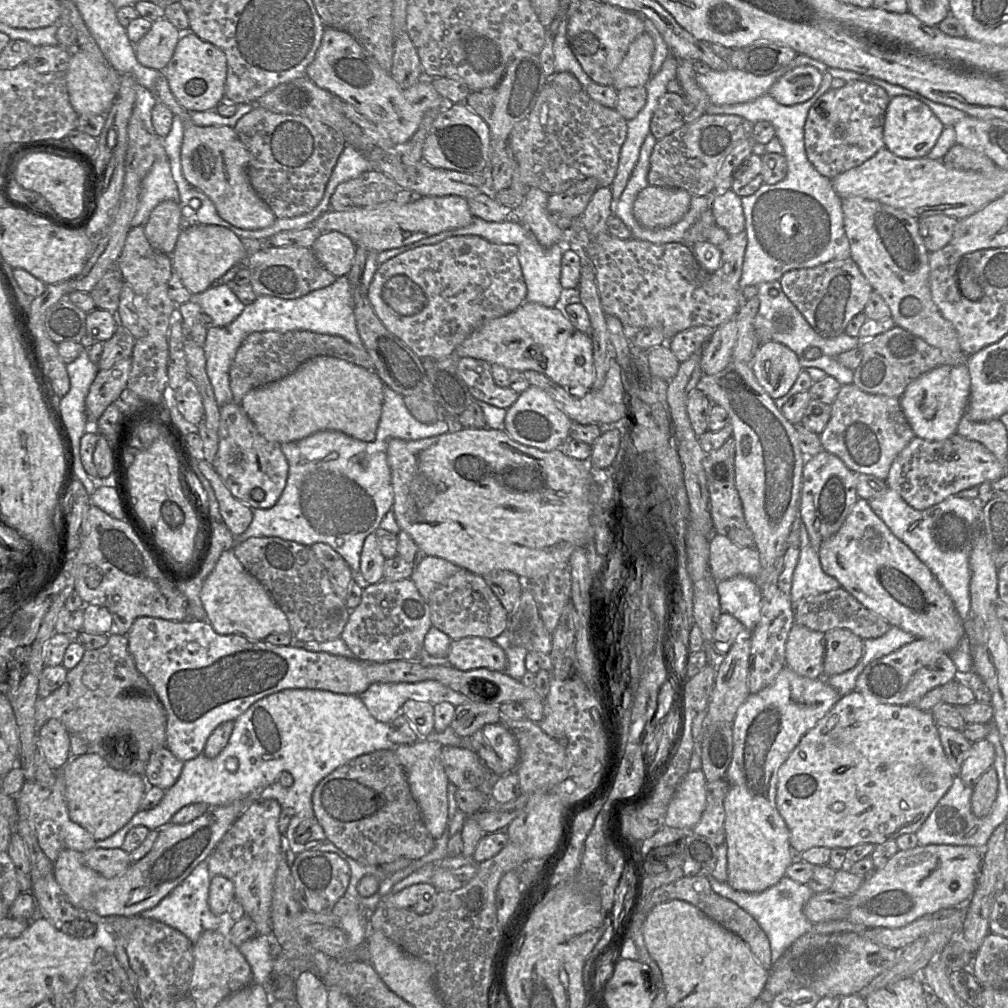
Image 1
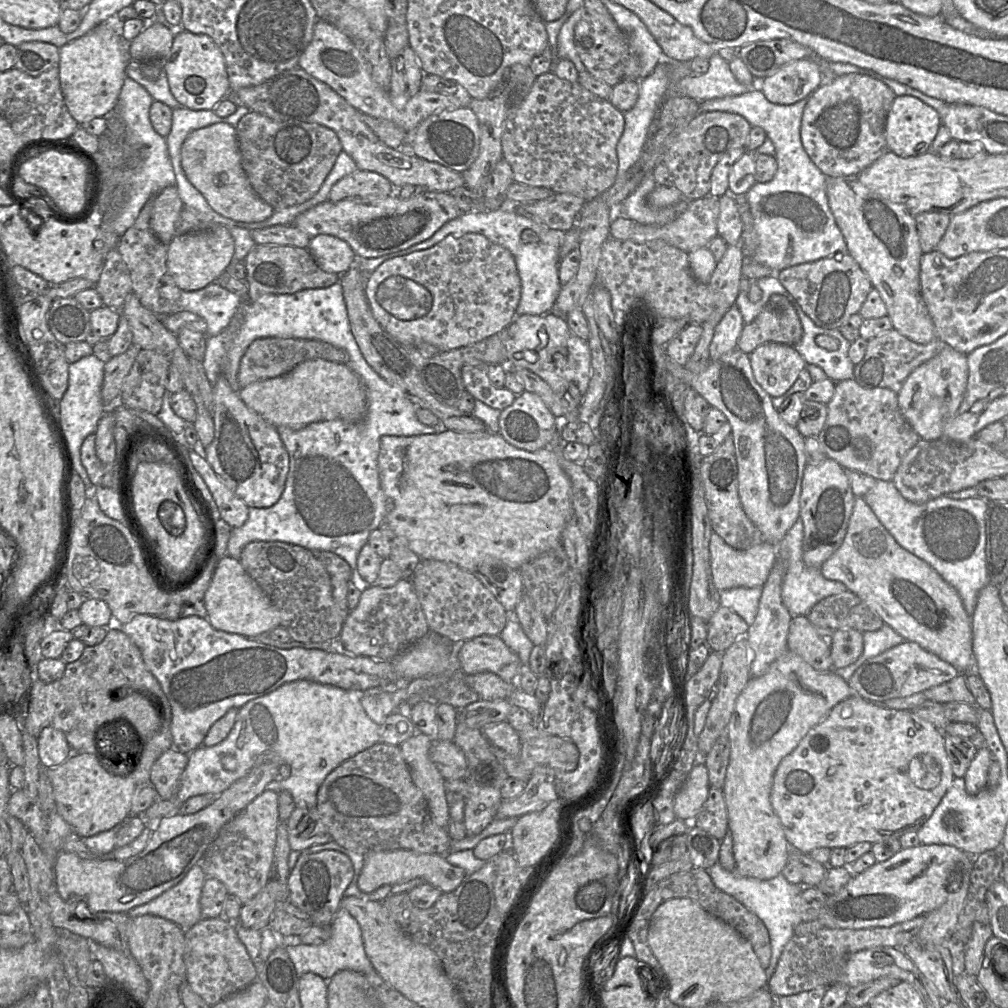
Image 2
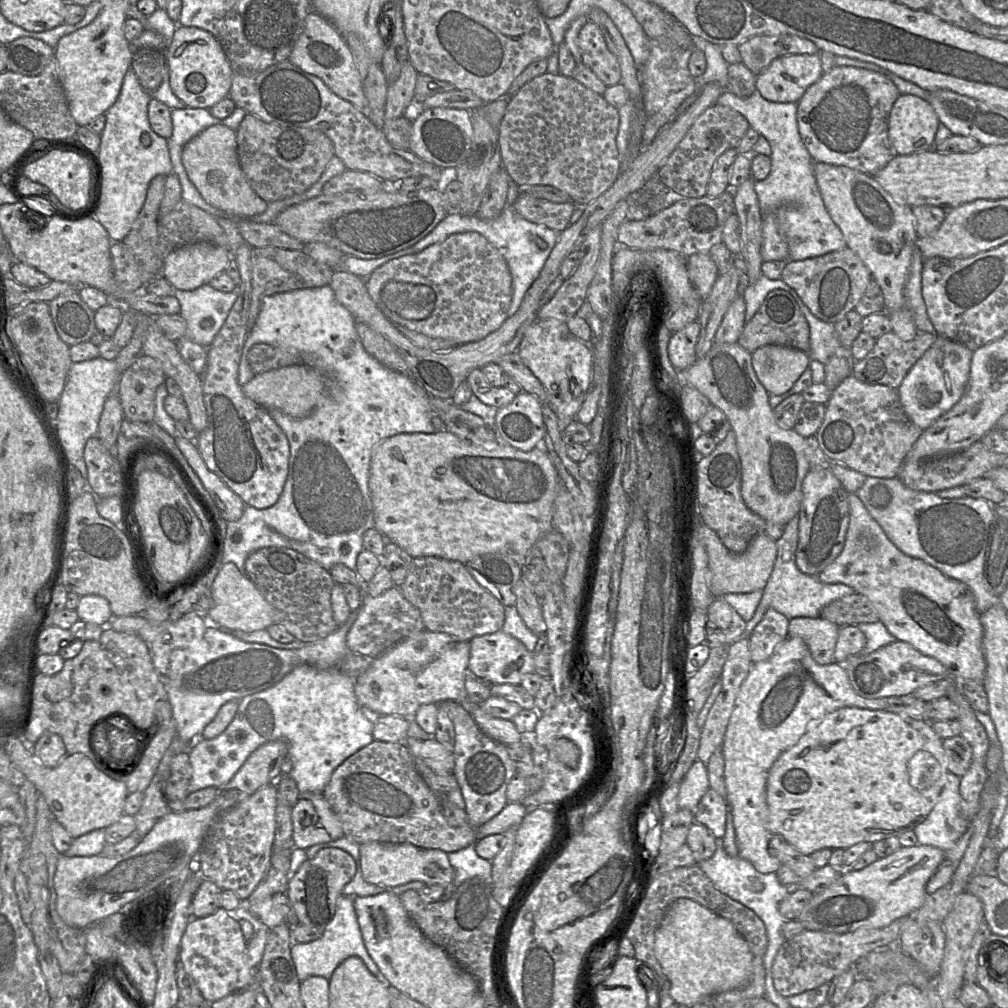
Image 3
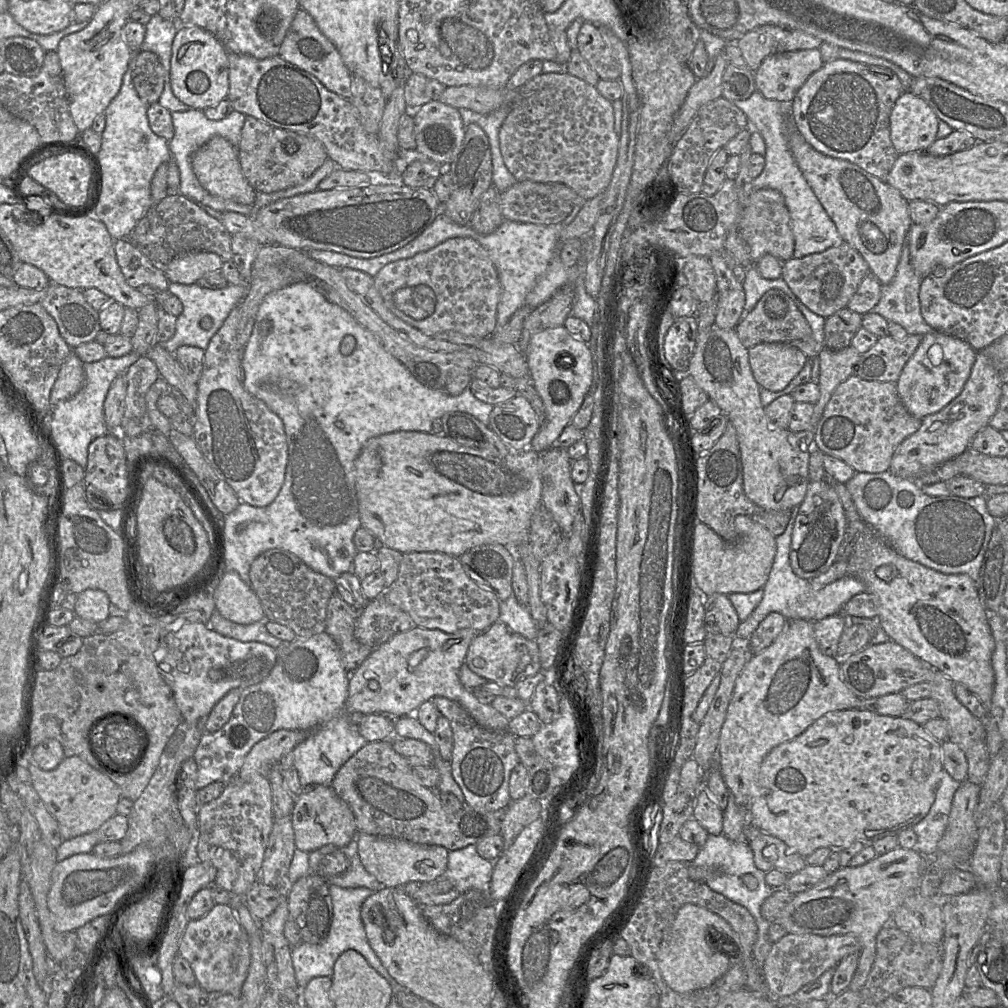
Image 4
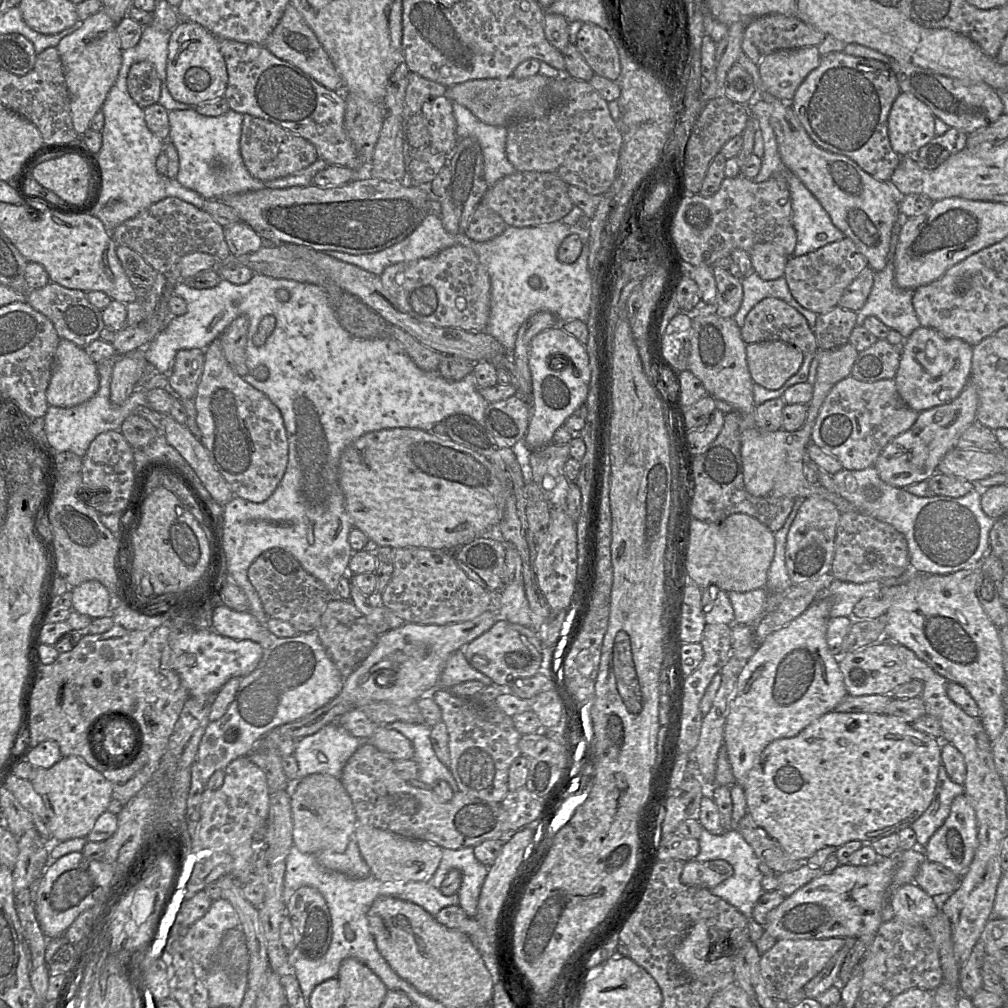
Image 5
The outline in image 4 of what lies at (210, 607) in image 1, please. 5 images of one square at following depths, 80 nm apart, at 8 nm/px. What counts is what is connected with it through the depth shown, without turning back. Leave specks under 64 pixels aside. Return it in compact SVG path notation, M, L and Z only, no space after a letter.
M224 571L214 590L215 609L225 619L241 625L249 625L262 621L266 625L269 620L264 616L261 603L252 587L242 581L235 571Z

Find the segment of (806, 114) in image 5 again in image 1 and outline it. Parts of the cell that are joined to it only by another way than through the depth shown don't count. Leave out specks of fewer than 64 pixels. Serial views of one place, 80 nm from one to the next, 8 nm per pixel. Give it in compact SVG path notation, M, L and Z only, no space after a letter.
M851 81L842 88L829 89L814 103L804 125L804 144L807 158L819 174L831 180L884 148L883 129L890 99L877 85Z

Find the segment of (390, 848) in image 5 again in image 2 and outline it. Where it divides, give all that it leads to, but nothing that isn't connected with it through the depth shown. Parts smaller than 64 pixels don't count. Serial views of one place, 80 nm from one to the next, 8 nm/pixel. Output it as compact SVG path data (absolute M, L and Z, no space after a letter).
M412 850L370 851L364 855L364 865L358 878L358 888L365 893L371 893L382 885L401 884L415 878L422 878L443 893L454 891L467 877L465 870L447 862L442 854L422 854Z

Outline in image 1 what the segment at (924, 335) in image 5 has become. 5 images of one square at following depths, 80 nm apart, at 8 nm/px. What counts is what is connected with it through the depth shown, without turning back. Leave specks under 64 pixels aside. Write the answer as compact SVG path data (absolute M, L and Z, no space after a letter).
M944 365L910 383L900 397L900 406L916 437L927 441L942 441L957 433L961 418L968 407L970 392L968 366Z

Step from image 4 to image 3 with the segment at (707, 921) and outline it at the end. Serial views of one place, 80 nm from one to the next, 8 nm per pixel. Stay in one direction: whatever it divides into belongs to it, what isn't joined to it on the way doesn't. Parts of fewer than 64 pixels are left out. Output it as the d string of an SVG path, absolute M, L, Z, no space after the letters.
M688 898L677 899L667 908L655 932L654 952L669 982L670 996L686 1006L695 1005L715 994L743 988L752 974L753 954L734 925Z

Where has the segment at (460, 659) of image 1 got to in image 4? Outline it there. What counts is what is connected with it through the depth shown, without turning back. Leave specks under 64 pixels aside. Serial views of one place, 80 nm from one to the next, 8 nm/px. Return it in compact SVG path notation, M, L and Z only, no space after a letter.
M499 620L473 639L468 648L465 663L475 674L491 682L511 687L541 670L536 640L529 640L511 631Z

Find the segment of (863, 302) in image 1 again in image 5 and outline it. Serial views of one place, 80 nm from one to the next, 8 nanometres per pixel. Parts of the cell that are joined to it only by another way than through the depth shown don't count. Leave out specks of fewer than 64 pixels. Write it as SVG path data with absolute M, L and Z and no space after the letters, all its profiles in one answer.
M849 238L827 244L808 254L789 257L784 277L795 300L816 314L823 314L838 306L845 289L868 267L866 257Z

